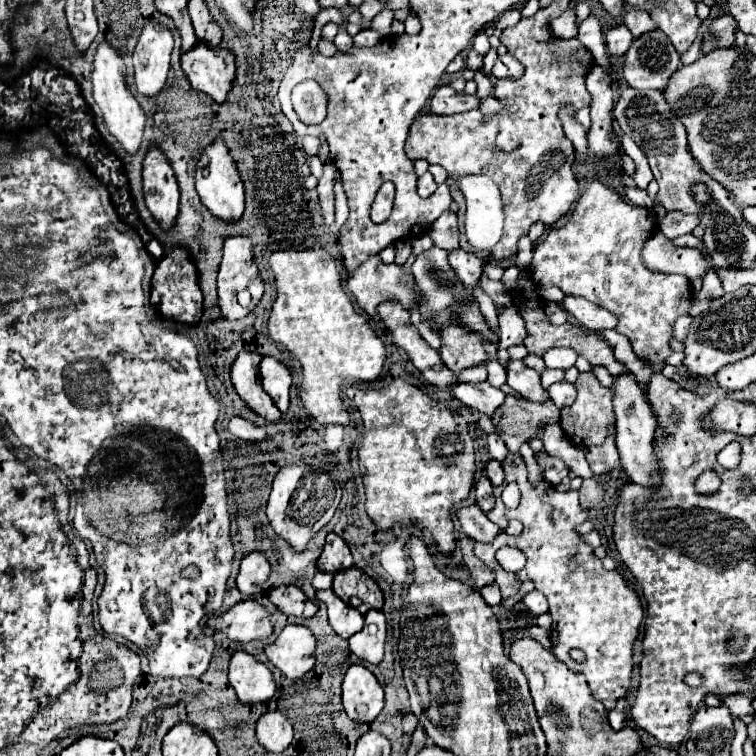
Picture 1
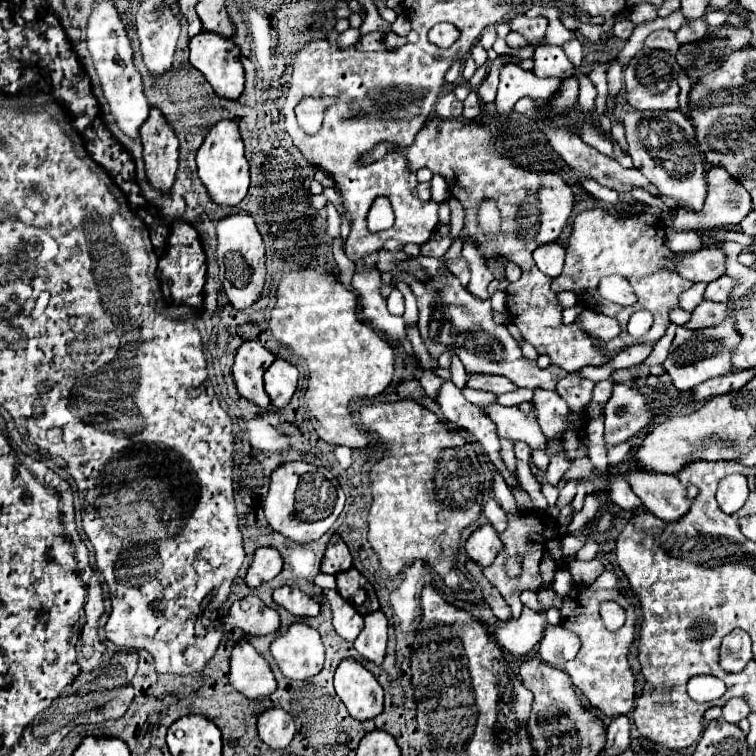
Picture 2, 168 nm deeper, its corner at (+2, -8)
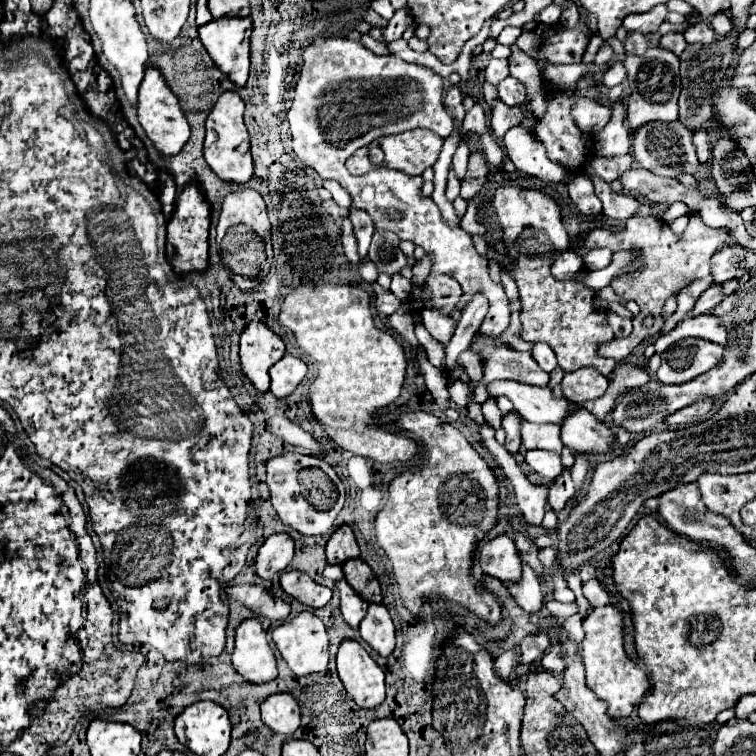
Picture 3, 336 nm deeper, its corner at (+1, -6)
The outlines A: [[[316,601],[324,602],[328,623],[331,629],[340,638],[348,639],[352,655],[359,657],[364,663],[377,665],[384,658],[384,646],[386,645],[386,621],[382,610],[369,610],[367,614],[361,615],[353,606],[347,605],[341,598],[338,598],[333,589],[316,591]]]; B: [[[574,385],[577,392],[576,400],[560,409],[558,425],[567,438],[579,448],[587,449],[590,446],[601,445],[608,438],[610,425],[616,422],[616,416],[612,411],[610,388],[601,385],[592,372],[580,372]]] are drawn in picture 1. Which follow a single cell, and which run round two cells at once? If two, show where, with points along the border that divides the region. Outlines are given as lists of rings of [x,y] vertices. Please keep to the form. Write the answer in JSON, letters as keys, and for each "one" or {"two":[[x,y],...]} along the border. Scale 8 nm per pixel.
{"A":{"two":[[363,615],[362,628],[348,639]]},"B":"one"}

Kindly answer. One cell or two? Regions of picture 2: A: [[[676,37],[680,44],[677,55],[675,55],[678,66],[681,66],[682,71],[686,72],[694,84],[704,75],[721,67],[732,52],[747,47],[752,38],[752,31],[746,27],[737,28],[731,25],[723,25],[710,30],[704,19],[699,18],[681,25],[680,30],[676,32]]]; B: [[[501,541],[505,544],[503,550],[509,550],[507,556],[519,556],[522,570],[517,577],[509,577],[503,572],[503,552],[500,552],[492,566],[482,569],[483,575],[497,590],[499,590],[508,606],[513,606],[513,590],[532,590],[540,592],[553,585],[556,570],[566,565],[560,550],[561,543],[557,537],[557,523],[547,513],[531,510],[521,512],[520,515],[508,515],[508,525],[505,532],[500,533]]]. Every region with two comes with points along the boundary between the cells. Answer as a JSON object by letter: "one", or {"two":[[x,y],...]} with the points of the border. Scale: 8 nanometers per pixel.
{"A":{"two":[[709,29],[707,34],[699,40],[680,45]]},"B":"one"}

